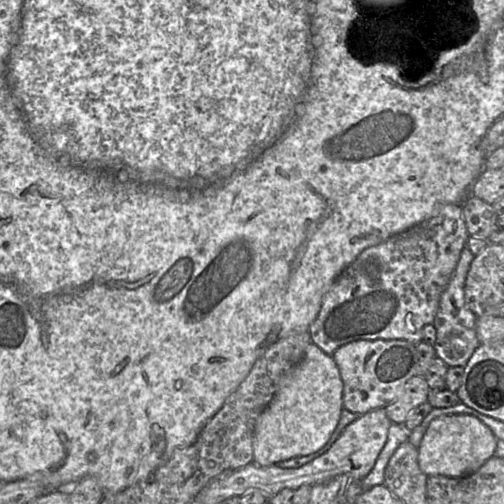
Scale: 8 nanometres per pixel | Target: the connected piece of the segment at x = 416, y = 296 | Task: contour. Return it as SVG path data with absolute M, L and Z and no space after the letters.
M445 204L429 219L364 249L324 294L320 311L308 330L312 342L328 355L332 355L340 346L357 340L421 342L423 328L434 321L440 296L451 279L468 237L462 205Z

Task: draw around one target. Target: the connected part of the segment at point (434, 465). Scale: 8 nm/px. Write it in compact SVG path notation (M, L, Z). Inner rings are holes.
M471 415L437 417L430 422L417 448L419 468L428 477L466 477L476 472L494 455L497 440L485 424Z

